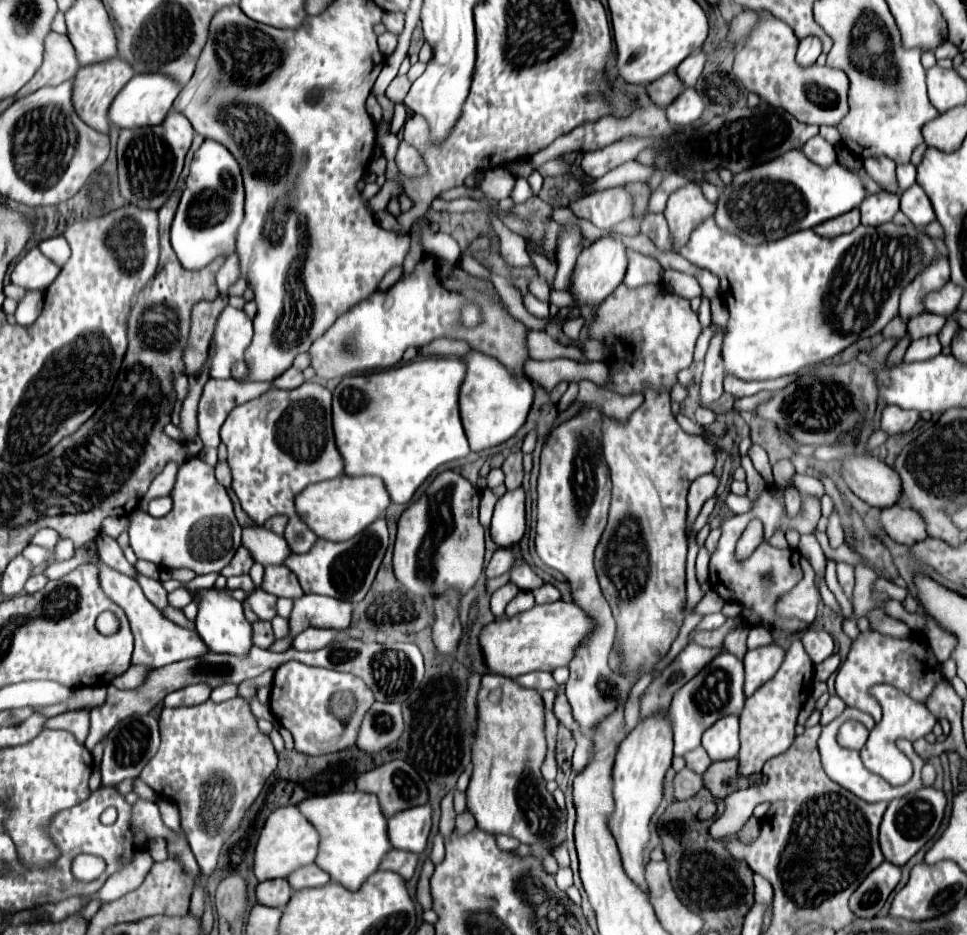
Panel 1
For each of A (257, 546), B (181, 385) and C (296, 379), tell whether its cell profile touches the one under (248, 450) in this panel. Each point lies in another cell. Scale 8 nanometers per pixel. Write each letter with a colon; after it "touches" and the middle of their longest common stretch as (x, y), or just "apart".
A: touches (287, 542)
B: apart
C: touches (289, 389)

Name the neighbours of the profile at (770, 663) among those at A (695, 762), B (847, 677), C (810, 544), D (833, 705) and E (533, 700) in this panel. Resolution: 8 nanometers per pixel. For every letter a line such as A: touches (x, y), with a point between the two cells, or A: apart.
A: apart
B: apart
C: apart
D: apart
E: apart

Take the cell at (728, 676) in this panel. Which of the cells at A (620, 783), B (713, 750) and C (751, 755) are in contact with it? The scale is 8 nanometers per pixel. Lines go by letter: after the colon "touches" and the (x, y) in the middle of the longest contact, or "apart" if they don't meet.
A: touches (669, 716)
B: touches (715, 722)
C: touches (743, 707)

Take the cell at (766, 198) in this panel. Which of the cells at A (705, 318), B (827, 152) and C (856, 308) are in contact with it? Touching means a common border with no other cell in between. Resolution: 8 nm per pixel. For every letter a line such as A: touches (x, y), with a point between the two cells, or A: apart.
A: apart
B: touches (814, 162)
C: touches (755, 243)

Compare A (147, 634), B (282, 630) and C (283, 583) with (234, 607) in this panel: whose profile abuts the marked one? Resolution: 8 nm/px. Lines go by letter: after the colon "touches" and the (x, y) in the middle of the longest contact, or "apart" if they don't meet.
A: touches (202, 638)
B: apart
C: apart

